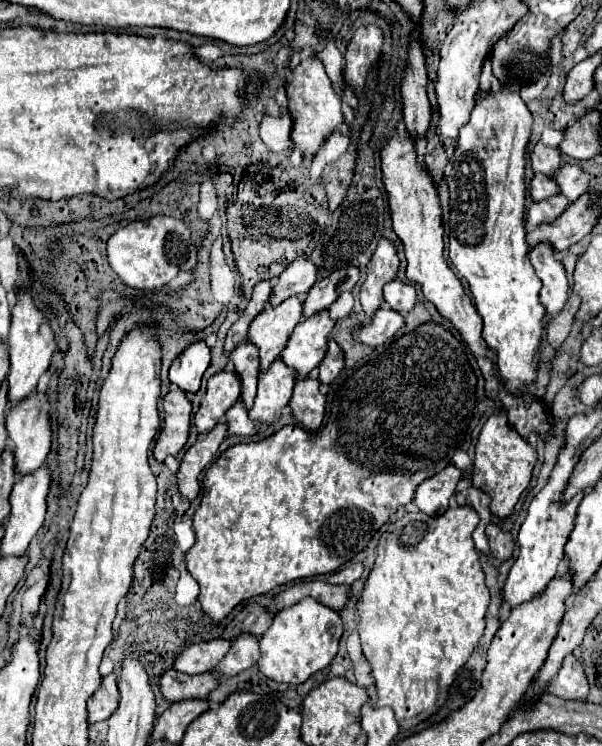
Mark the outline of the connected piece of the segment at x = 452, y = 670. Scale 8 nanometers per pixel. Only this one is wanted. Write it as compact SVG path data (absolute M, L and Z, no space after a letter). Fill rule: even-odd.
M455 506L433 518L423 512L409 512L389 524L377 544L377 560L357 602L357 630L375 676L375 706L393 708L401 730L411 730L439 712L447 700L449 686L455 682L457 670L469 660L485 630L489 590L483 580L479 554L471 540L475 526L477 512L471 512L471 508Z

